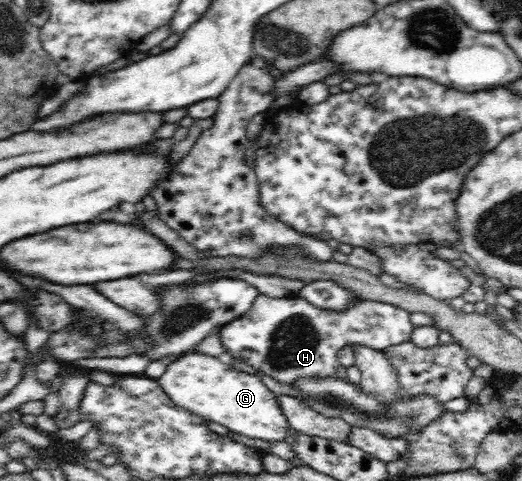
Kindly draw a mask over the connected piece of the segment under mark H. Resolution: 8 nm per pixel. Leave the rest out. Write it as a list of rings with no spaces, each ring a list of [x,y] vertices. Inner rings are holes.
[[[259,292],[245,314],[219,326],[218,335],[224,353],[228,353],[232,359],[250,361],[249,365],[280,385],[292,386],[302,379],[335,379],[348,383],[347,369],[338,359],[338,353],[343,348],[360,346],[385,352],[388,347],[411,340],[414,328],[410,321],[410,313],[389,303],[354,298],[344,309],[336,311],[316,307],[298,296],[277,298]]]

